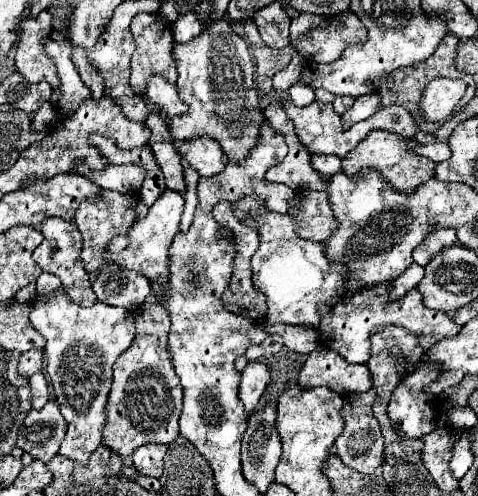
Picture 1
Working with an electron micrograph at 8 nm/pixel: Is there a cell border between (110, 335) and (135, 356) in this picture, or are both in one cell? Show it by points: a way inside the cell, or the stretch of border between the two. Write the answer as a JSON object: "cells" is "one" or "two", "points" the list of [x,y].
{"cells":"two","points":[[107,403],[112,386],[112,365],[114,365],[115,360],[123,352],[129,349],[129,346],[131,346],[136,338],[134,311]]}

